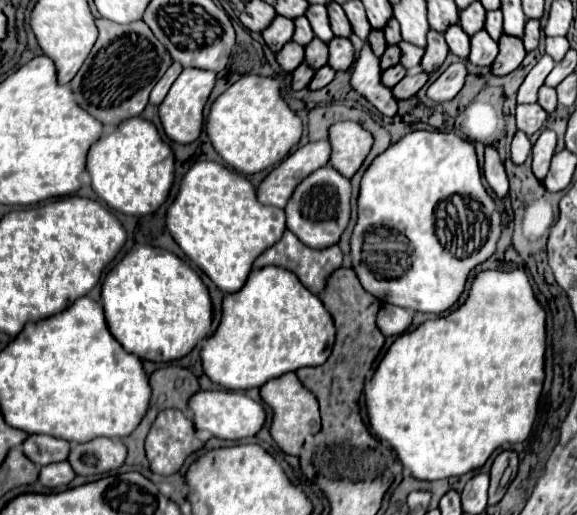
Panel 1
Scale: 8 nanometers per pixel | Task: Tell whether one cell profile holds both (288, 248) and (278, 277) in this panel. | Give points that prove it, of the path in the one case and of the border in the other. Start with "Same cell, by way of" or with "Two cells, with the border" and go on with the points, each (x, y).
Two cells, with the border (252, 269), (260, 269), (271, 265), (286, 268), (287, 271), (294, 272), (300, 279), (300, 282), (312, 294), (319, 296)

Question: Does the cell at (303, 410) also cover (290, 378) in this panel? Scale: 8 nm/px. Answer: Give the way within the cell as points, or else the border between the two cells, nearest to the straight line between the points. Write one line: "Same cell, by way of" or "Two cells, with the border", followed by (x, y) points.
Same cell, by way of (293, 400)

